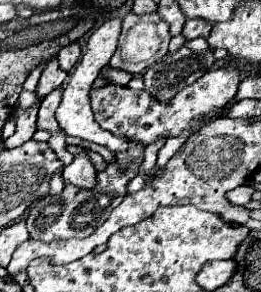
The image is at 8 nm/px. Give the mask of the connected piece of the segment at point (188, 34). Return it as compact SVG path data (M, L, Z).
M192 19L192 21L186 21L182 35L188 41L196 39L196 37L204 37L206 39L210 35L210 29L212 29L212 25L208 21L204 21L204 19Z

